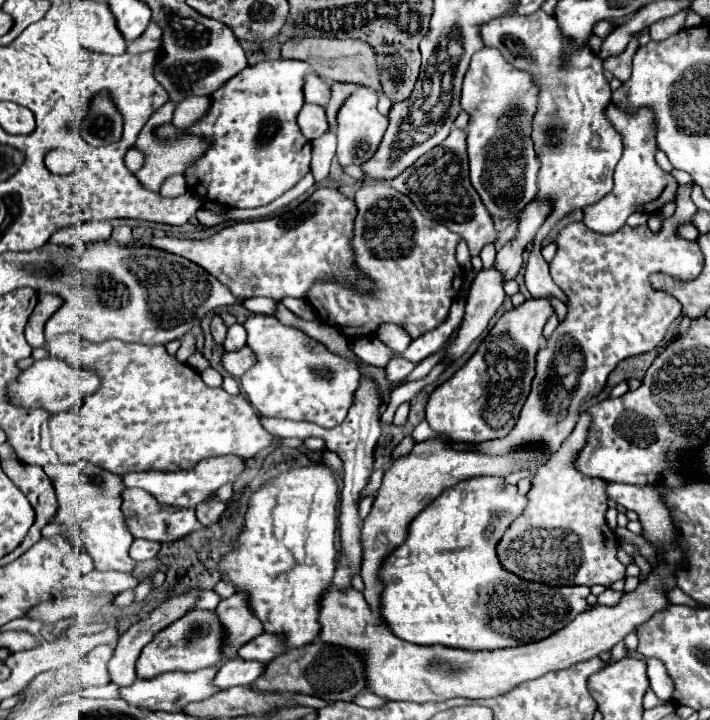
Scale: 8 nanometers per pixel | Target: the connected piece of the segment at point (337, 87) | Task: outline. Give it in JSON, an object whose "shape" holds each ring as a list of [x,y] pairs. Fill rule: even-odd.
{"shape":[[[339,81],[331,83],[331,99],[327,103],[327,119],[329,119],[329,129],[331,131],[335,131],[335,119],[333,117],[337,115],[341,103],[345,101],[345,97],[353,91],[355,91],[353,83],[339,83]]]}

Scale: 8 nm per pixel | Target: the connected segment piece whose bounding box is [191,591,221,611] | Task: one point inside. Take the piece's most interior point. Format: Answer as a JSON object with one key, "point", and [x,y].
{"point":[209,600]}

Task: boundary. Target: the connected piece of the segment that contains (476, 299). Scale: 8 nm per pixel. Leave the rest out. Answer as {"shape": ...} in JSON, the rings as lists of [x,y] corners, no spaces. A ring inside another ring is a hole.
{"shape":[[[493,267],[477,271],[465,299],[463,325],[457,333],[457,339],[447,349],[447,359],[453,361],[467,351],[467,347],[485,331],[485,327],[489,325],[491,317],[495,315],[503,299],[505,291],[503,291],[501,273],[497,273],[497,269]]]}

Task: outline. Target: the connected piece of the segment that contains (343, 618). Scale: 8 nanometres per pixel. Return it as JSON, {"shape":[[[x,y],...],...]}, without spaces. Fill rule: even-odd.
{"shape":[[[669,473],[663,483],[655,487],[643,487],[643,489],[631,485],[619,485],[619,483],[605,483],[607,485],[605,493],[609,499],[621,503],[625,509],[633,509],[639,515],[645,539],[655,549],[661,549],[659,559],[665,559],[665,563],[659,561],[657,567],[647,577],[647,581],[639,583],[639,589],[635,593],[629,595],[625,593],[615,607],[595,605],[591,611],[579,613],[565,629],[553,633],[543,641],[511,647],[511,649],[495,649],[495,651],[463,651],[463,649],[449,649],[441,645],[433,645],[433,647],[413,645],[389,633],[389,627],[381,623],[377,613],[367,605],[365,597],[359,591],[349,589],[341,593],[335,587],[331,587],[321,601],[323,629],[319,639],[325,641],[327,645],[347,647],[361,657],[365,665],[365,677],[367,677],[365,691],[375,693],[385,701],[413,701],[413,703],[447,701],[451,697],[469,697],[469,699],[497,697],[521,685],[523,681],[539,679],[549,671],[567,669],[579,661],[597,657],[599,653],[609,651],[615,643],[623,641],[627,633],[635,631],[639,625],[649,621],[649,617],[655,611],[661,611],[669,605],[665,591],[675,585],[673,569],[683,557],[681,551],[673,547],[675,527],[671,523],[671,515],[661,497],[663,495],[661,489],[667,485],[677,485],[679,481],[681,477],[677,477],[677,473]]]}

